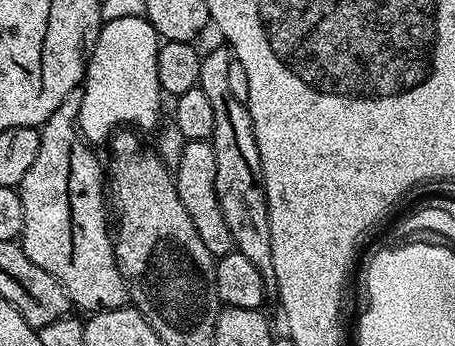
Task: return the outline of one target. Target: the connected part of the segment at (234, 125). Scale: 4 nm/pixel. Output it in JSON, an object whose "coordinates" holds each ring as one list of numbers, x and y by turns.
{"coordinates":[[219,47,201,55,198,85,202,94,210,98,210,106,214,106,214,134,210,141,216,167,214,190,218,194,222,218,226,218,226,226,230,226,235,251,246,254,248,261,258,266,258,274,262,274,264,281,272,282,274,258,270,250,268,199,264,193,264,175,260,173,260,155,254,138,254,126,247,103,234,98,234,93,230,91,227,73,234,57,227,47]]}

